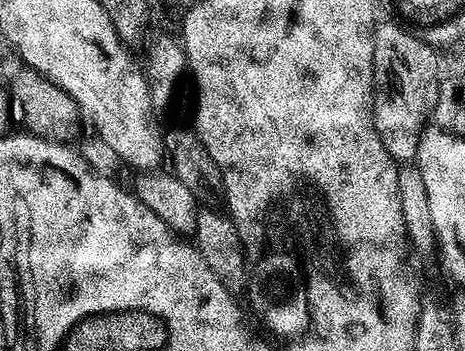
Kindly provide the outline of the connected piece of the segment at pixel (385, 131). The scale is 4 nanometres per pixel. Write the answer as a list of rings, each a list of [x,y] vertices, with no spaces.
[[[386,26],[381,33],[373,39],[373,127],[379,132],[379,136],[383,140],[383,148],[387,148],[387,152],[393,157],[393,161],[398,164],[409,164],[416,159],[417,149],[419,148],[419,140],[421,135],[427,129],[427,123],[430,121],[431,115],[437,109],[437,101],[443,89],[443,82],[437,79],[437,62],[433,62],[433,54],[429,54],[429,50],[425,50],[425,42],[413,30],[402,33],[401,30],[389,29]]]

